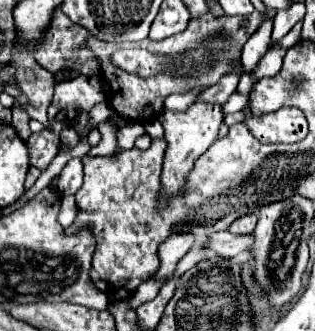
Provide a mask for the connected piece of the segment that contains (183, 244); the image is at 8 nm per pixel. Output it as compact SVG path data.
M171 237L171 241L165 241L165 245L159 247L159 273L155 273L155 279L167 277L173 273L177 261L191 249L195 237Z

